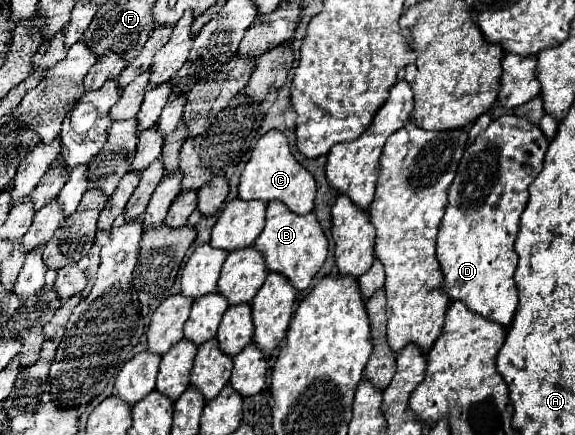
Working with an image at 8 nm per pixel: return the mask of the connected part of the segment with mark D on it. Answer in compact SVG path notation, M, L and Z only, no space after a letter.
M502 115L464 151L458 173L448 187L448 205L436 243L446 295L450 301L462 301L472 313L502 327L512 323L518 307L514 241L520 229L520 215L528 203L528 185L542 171L546 149L548 139L540 127L516 115Z

